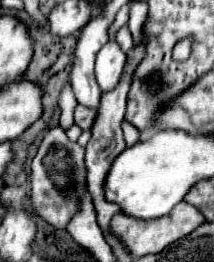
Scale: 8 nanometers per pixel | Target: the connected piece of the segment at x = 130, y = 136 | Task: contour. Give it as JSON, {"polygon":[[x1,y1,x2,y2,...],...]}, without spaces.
{"polygon":[[124,120,124,124,121,124,121,128,128,148,130,148,130,146,134,146,136,142,140,142,140,132,138,132,138,130,134,130,134,126,130,126,130,122,126,122,126,120]]}

